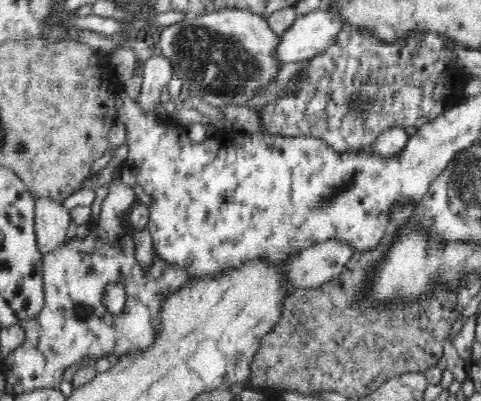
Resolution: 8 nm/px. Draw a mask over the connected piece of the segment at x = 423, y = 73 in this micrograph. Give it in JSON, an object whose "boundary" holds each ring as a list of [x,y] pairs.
{"boundary":[[[348,25],[338,34],[336,45],[312,57],[308,67],[297,76],[302,85],[298,93],[284,93],[283,97],[264,106],[262,123],[270,135],[319,138],[340,153],[360,151],[362,147],[374,144],[380,133],[389,128],[418,129],[460,102],[458,93],[452,97],[450,89],[444,86],[446,73],[452,73],[454,69],[456,66],[445,43],[434,31],[416,28],[403,38],[388,42],[380,38],[374,28]]]}

